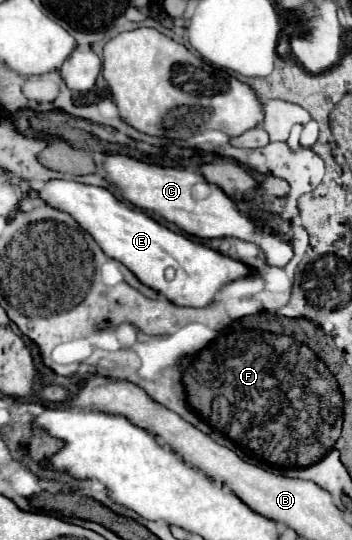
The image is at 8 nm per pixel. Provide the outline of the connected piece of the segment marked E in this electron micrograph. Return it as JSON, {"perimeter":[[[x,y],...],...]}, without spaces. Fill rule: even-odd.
{"perimeter":[[[49,179],[35,193],[45,205],[59,211],[67,211],[99,243],[105,255],[121,261],[145,285],[157,289],[175,305],[205,307],[213,301],[215,293],[223,285],[235,279],[243,279],[251,273],[247,265],[225,257],[201,243],[195,243],[185,235],[169,231],[139,209],[127,207],[109,189],[83,185],[69,179]],[[167,269],[175,271],[175,277],[171,281],[165,279]]]}

